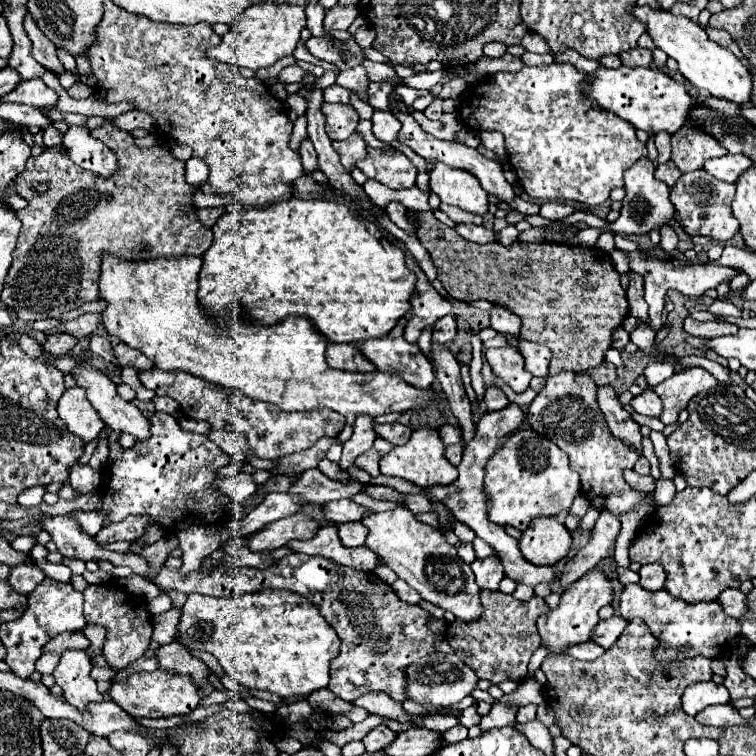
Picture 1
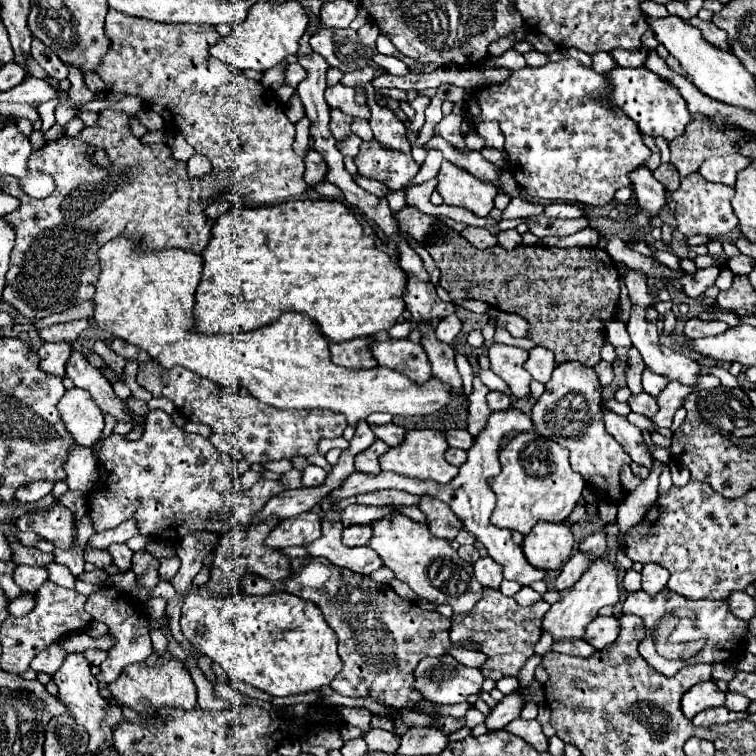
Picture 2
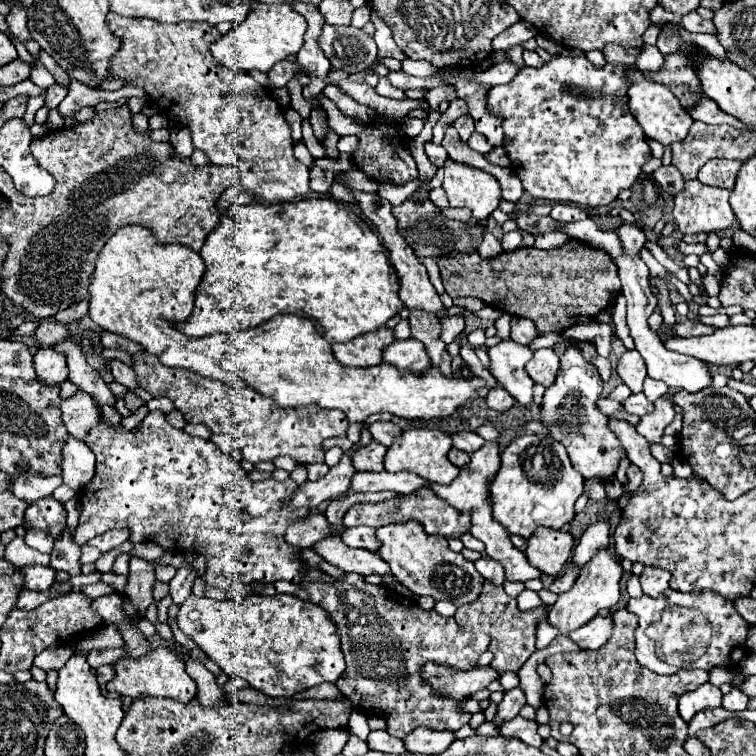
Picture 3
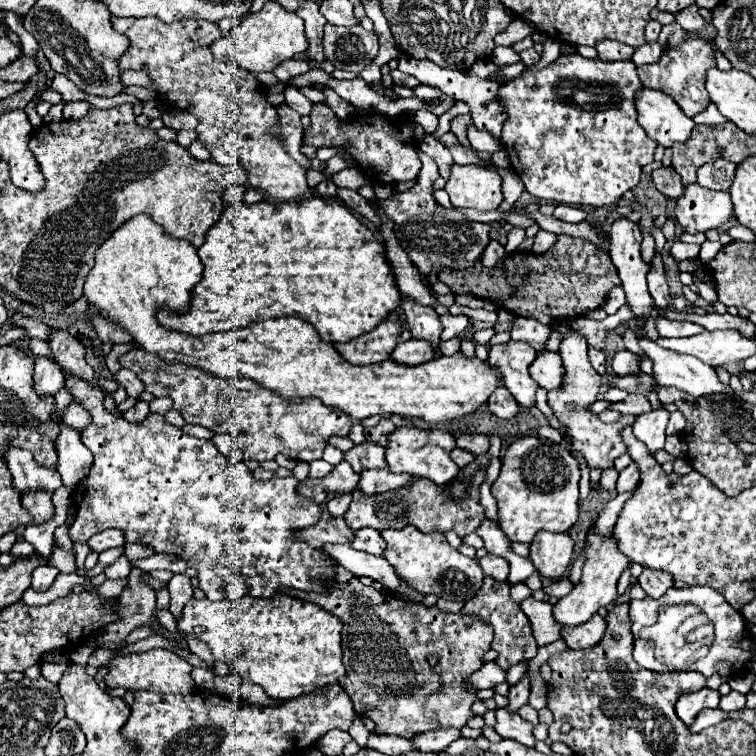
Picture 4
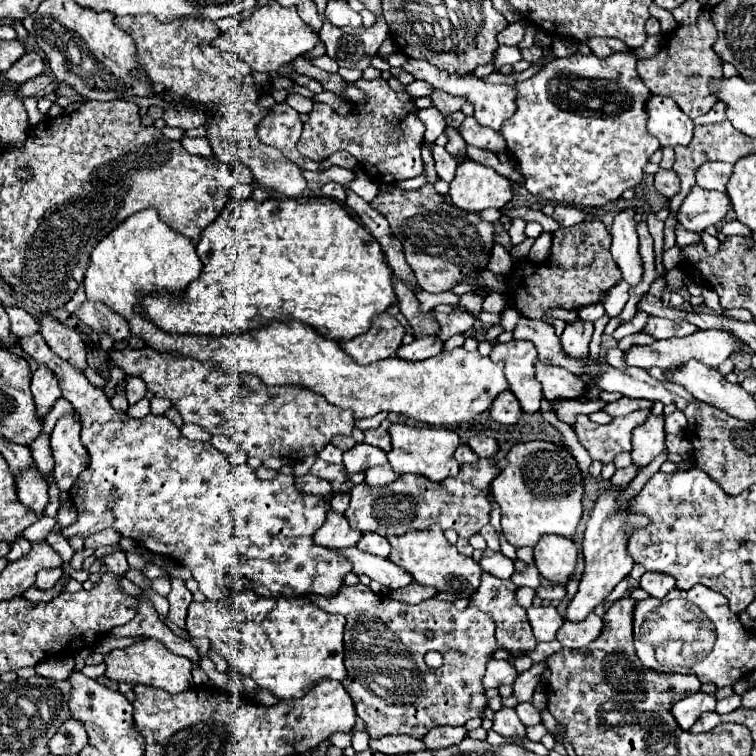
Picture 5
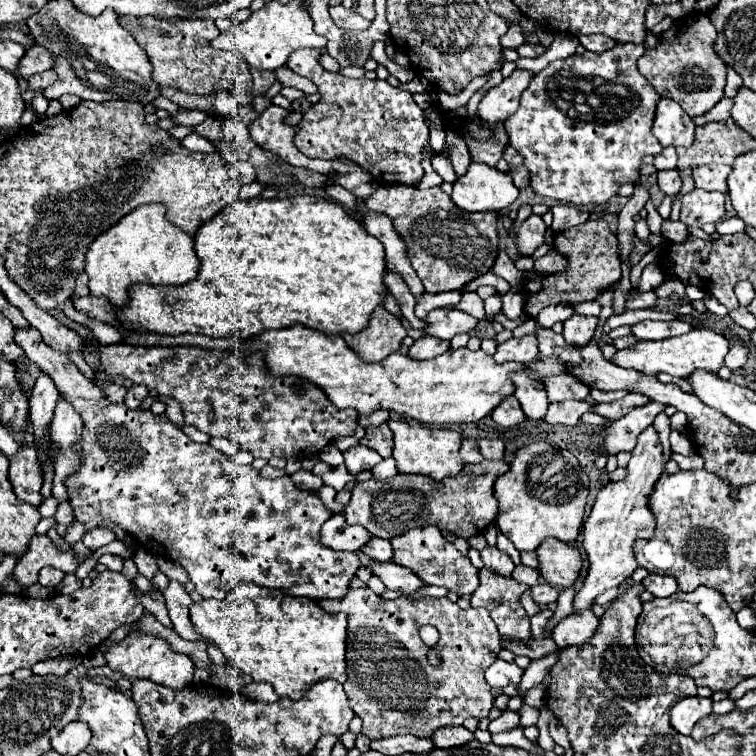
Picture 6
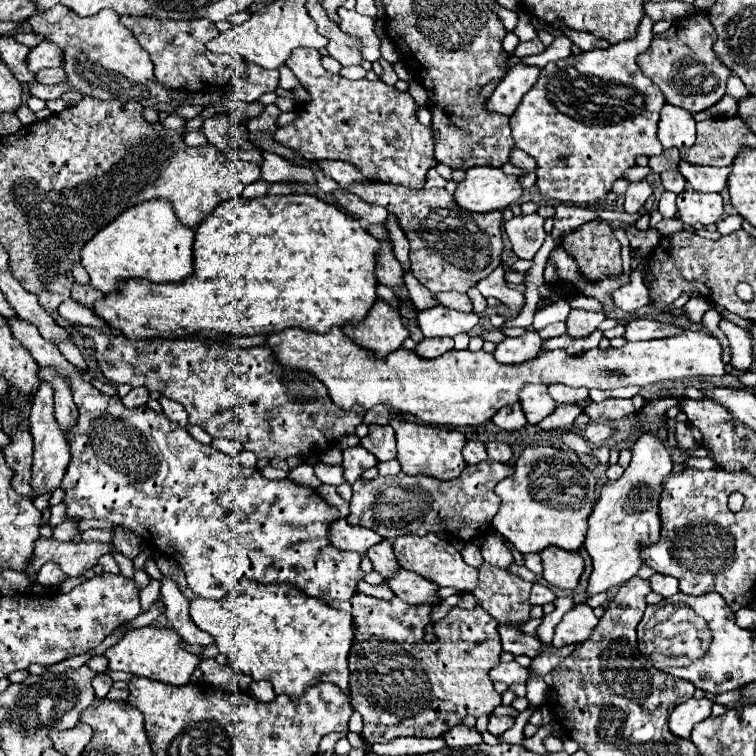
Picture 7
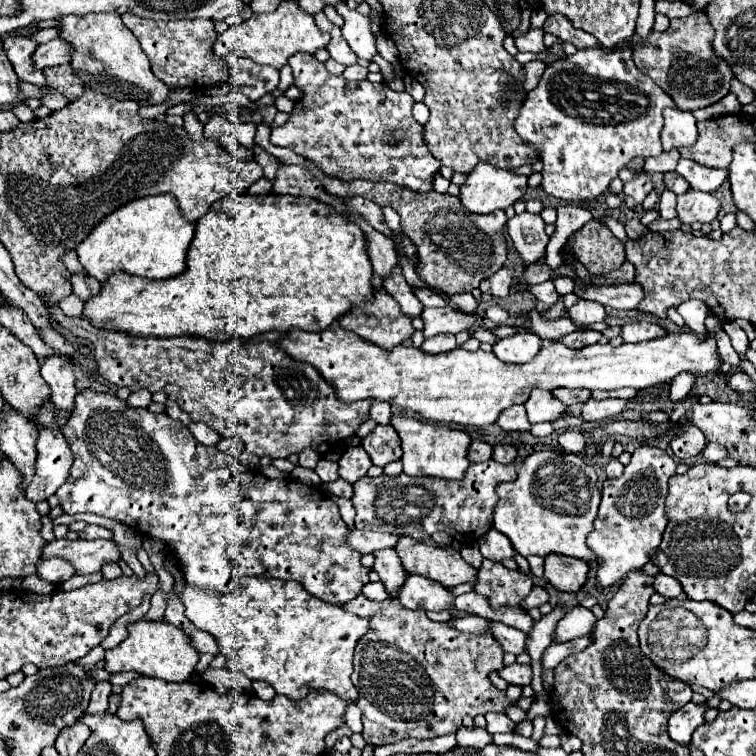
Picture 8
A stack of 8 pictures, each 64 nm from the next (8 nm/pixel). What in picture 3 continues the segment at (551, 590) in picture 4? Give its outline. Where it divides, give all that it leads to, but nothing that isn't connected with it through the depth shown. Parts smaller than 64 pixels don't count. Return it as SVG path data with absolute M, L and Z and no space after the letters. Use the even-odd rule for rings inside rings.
M570 560L570 564L566 564L566 570L564 570L564 574L562 574L562 576L558 576L558 578L552 582L550 590L552 590L552 592L556 592L556 594L568 592L568 590L572 588L572 584L576 582L578 574L580 574L580 566L578 566L578 564L574 564L574 562Z

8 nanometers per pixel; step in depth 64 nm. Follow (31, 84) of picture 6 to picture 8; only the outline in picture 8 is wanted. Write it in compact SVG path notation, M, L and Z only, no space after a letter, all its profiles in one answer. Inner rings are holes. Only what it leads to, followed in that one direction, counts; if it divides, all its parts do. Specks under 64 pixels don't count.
M68 64L44 68L42 72L46 76L46 82L54 86L60 94L64 94L68 100L76 100L80 94L84 94L84 86L80 86L80 78L74 74L74 70Z

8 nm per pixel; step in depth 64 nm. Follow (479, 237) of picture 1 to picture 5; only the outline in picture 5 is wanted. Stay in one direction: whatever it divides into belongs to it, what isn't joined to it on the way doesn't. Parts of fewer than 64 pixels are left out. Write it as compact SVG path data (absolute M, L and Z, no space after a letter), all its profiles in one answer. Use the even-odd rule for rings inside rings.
M494 244L492 248L492 258L488 262L488 270L494 272L496 276L506 276L514 268L514 260L510 254L504 254L504 248L500 244Z

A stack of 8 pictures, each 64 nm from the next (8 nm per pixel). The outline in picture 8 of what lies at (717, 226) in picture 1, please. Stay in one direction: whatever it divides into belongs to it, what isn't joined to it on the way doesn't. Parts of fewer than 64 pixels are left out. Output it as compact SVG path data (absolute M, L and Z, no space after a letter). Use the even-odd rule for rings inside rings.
M688 190L678 196L676 210L678 210L680 222L684 222L684 224L692 224L692 222L708 224L718 216L720 200L714 194Z

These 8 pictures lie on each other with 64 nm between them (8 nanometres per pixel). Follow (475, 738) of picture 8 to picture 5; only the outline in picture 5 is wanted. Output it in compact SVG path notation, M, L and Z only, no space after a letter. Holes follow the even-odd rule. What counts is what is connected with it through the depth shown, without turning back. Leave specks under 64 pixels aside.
M438 726L432 728L426 736L424 736L424 744L428 750L440 750L440 748L448 748L454 744L460 744L466 738L466 728L464 726Z

